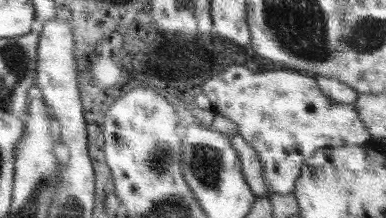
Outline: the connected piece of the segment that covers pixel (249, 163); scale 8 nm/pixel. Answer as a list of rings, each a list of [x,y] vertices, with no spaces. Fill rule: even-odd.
[[[230,136],[231,147],[234,147],[235,153],[241,159],[241,171],[243,171],[243,179],[248,181],[251,191],[256,197],[268,197],[271,193],[266,188],[263,177],[261,177],[261,163],[259,163],[259,155],[253,151],[251,145],[245,143],[245,139],[241,136]]]

